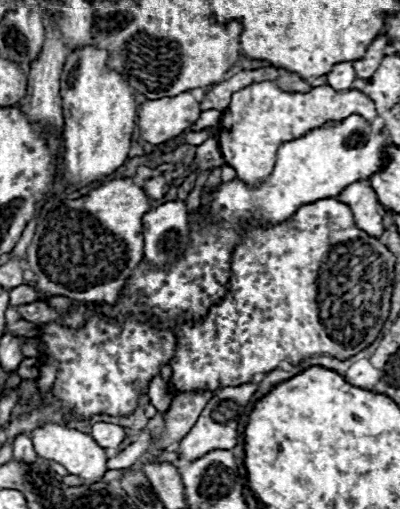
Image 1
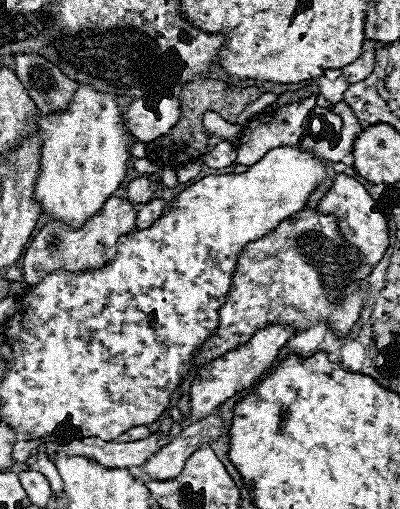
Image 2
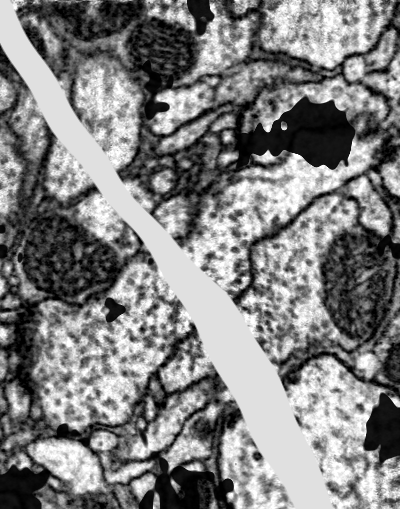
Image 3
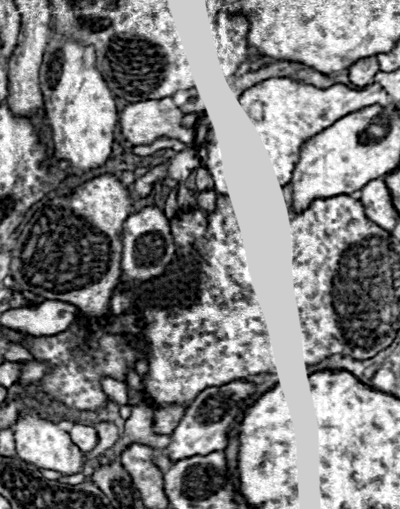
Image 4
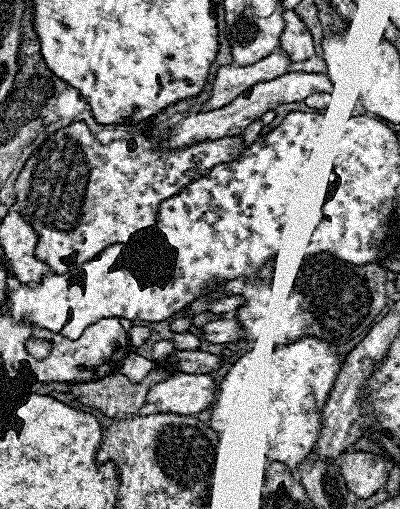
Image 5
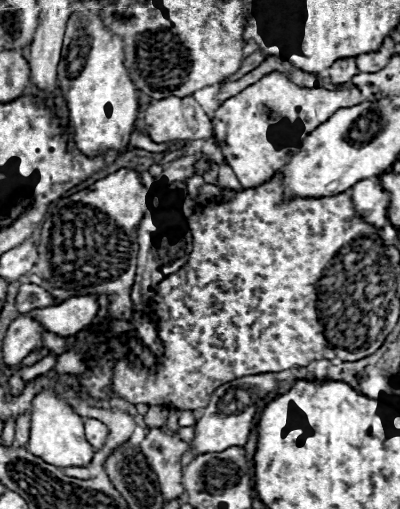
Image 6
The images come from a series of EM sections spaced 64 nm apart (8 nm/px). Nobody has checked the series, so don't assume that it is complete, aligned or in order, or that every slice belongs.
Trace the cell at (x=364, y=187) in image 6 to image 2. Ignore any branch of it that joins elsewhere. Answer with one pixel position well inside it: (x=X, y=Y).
(x=361, y=221)

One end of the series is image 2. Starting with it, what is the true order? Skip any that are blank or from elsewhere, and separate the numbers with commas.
2, 5, 3, 1, 4, 6

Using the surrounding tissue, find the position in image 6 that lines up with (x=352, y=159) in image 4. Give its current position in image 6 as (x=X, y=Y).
(x=338, y=161)

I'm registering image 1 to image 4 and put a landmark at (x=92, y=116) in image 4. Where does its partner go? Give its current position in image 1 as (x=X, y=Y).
(x=112, y=113)

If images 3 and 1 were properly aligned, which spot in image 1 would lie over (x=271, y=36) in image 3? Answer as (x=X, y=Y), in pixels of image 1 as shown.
(x=251, y=48)

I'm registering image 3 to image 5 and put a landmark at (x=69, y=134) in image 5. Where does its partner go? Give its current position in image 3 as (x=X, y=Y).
(x=355, y=331)

